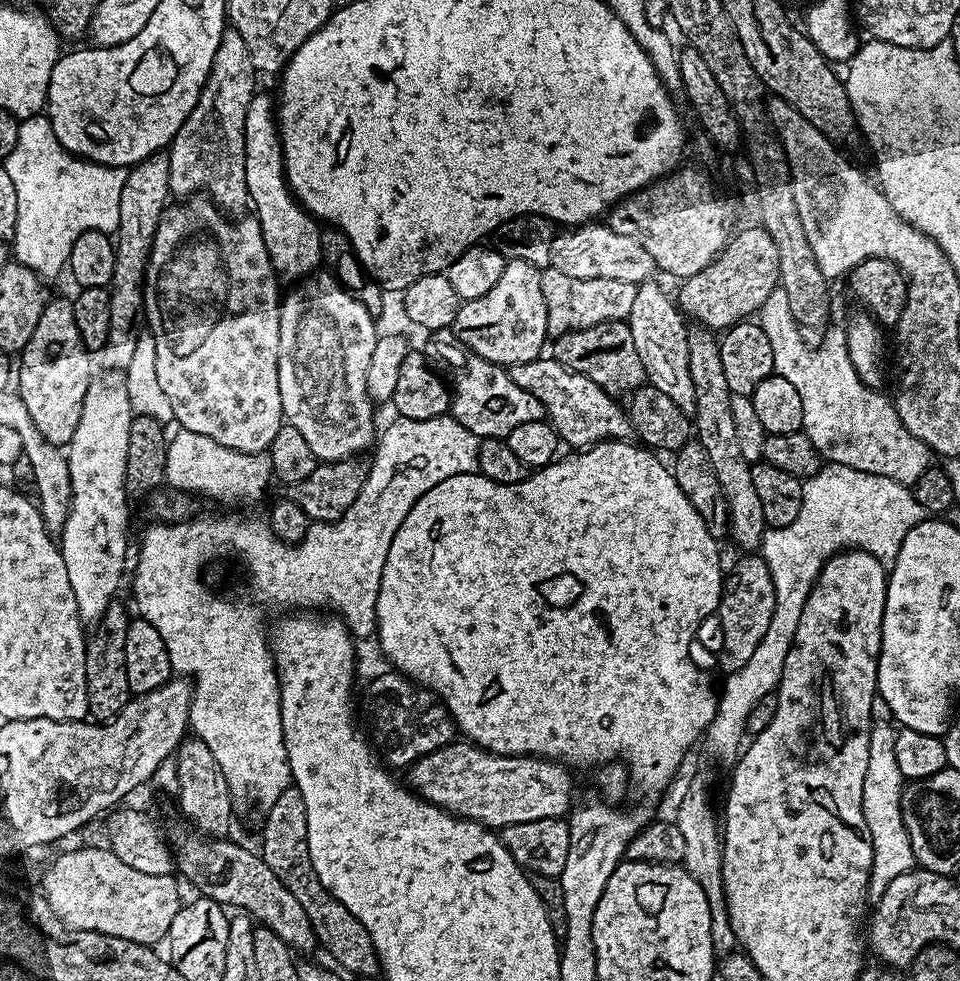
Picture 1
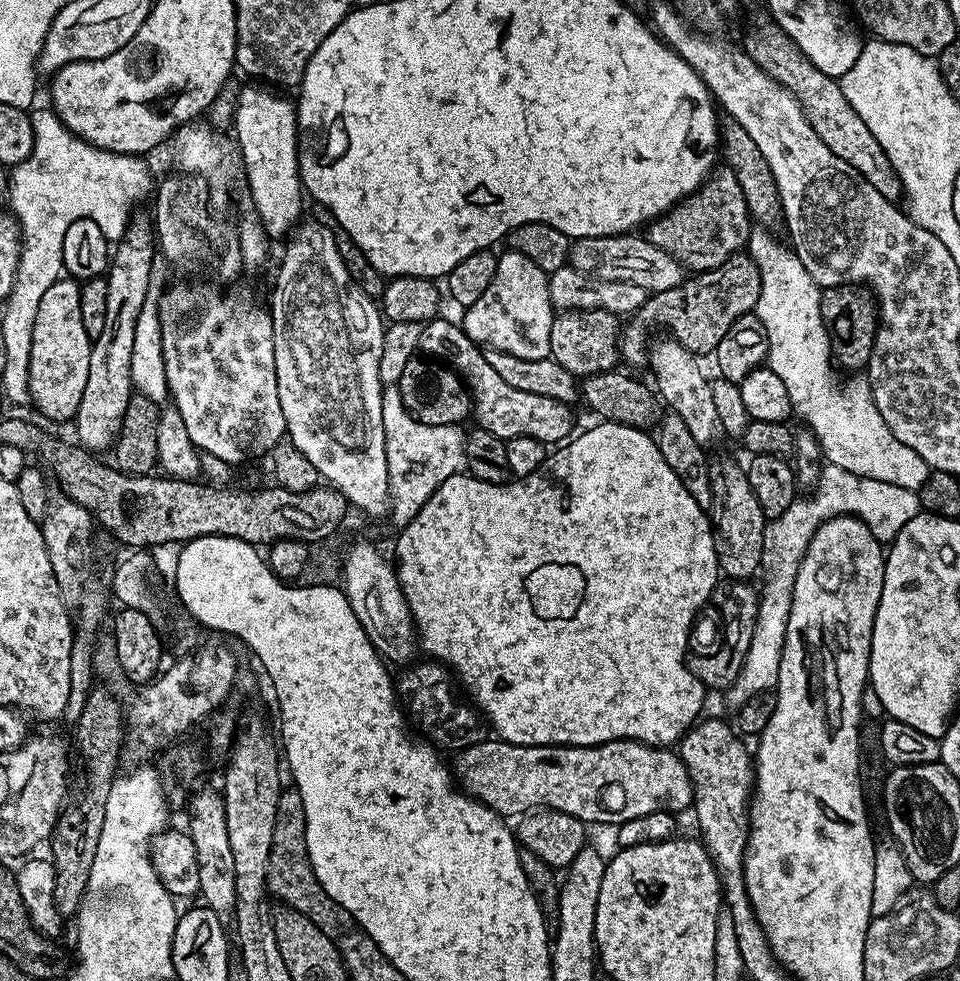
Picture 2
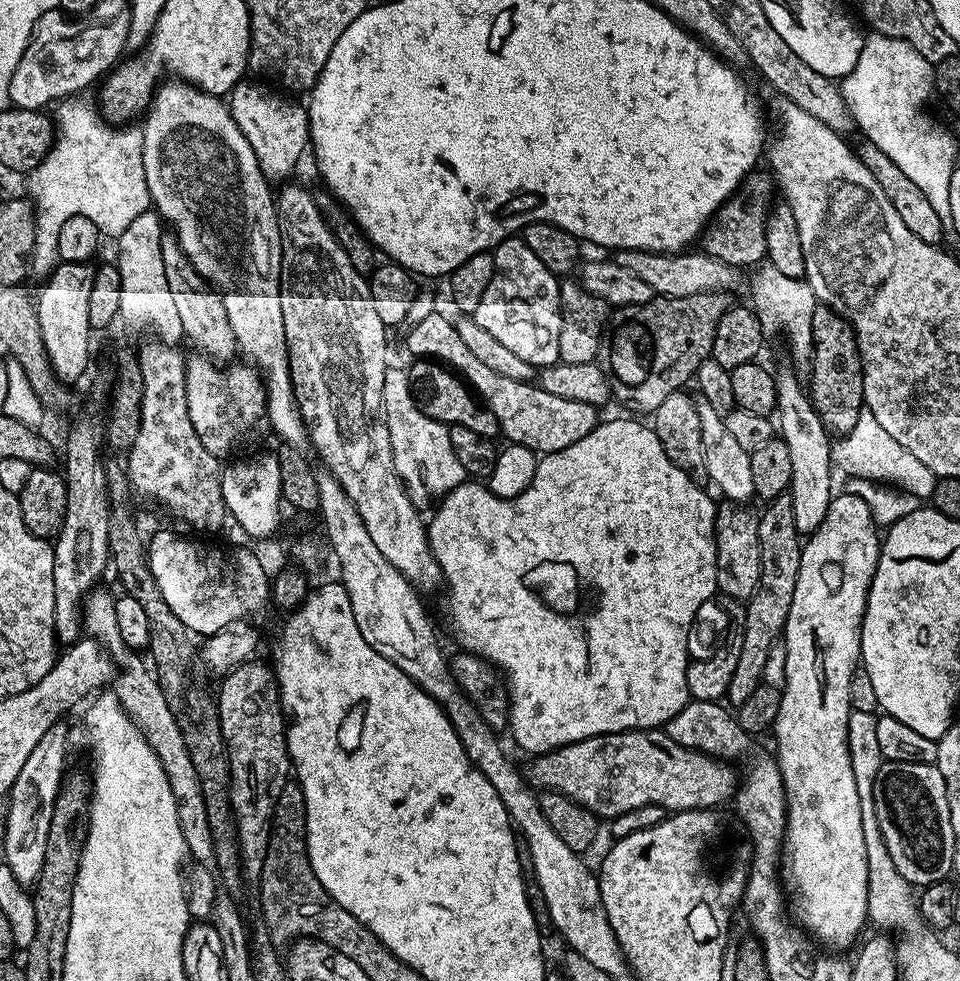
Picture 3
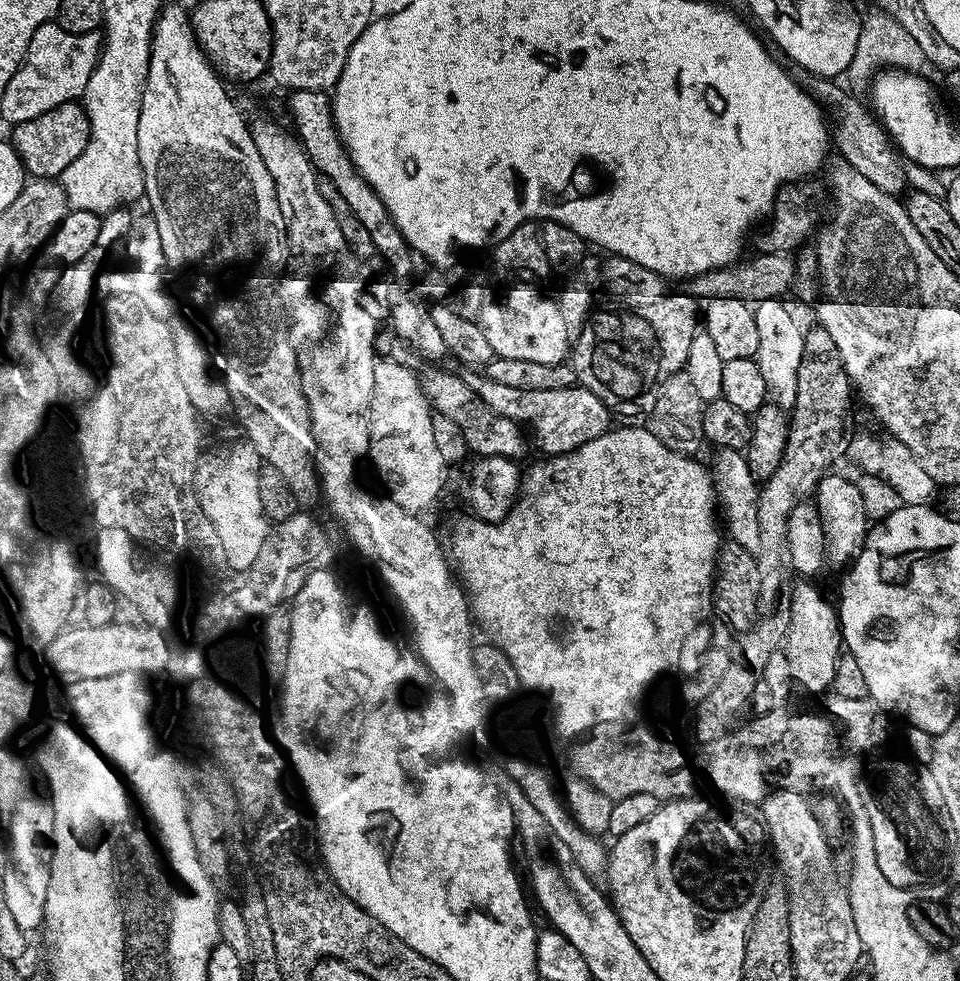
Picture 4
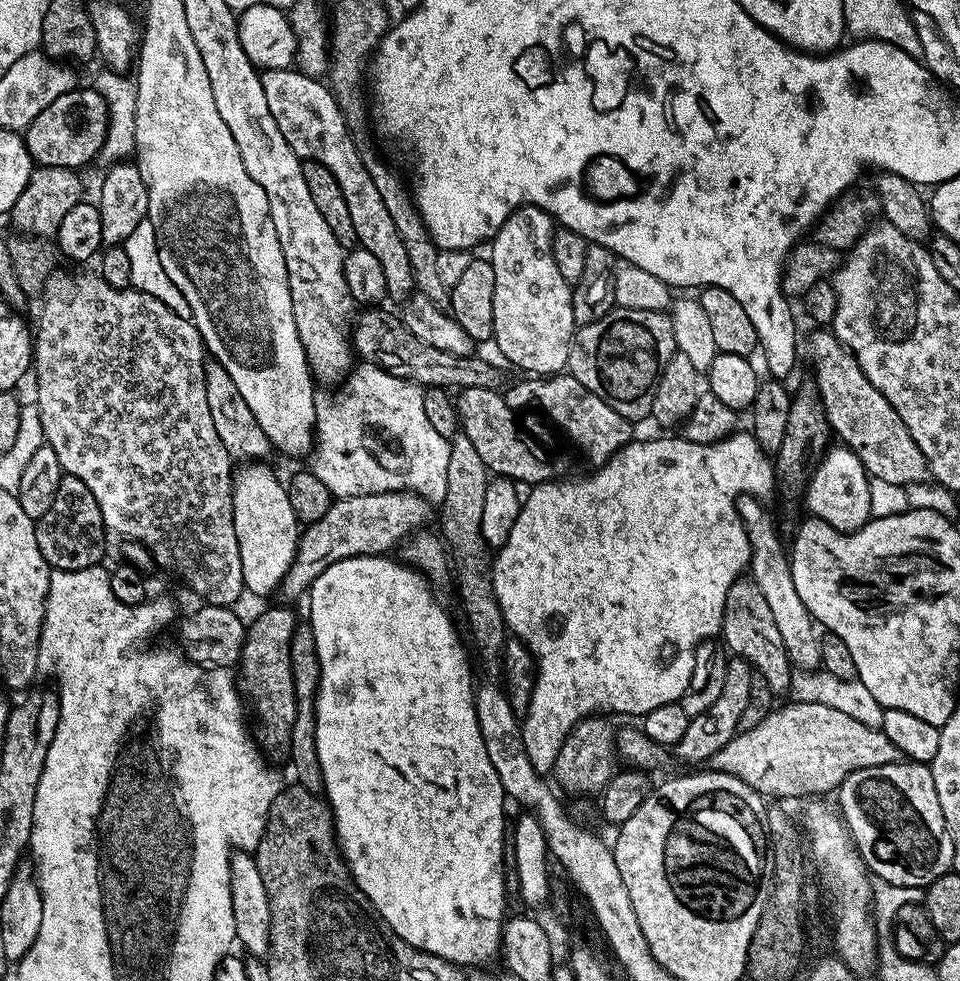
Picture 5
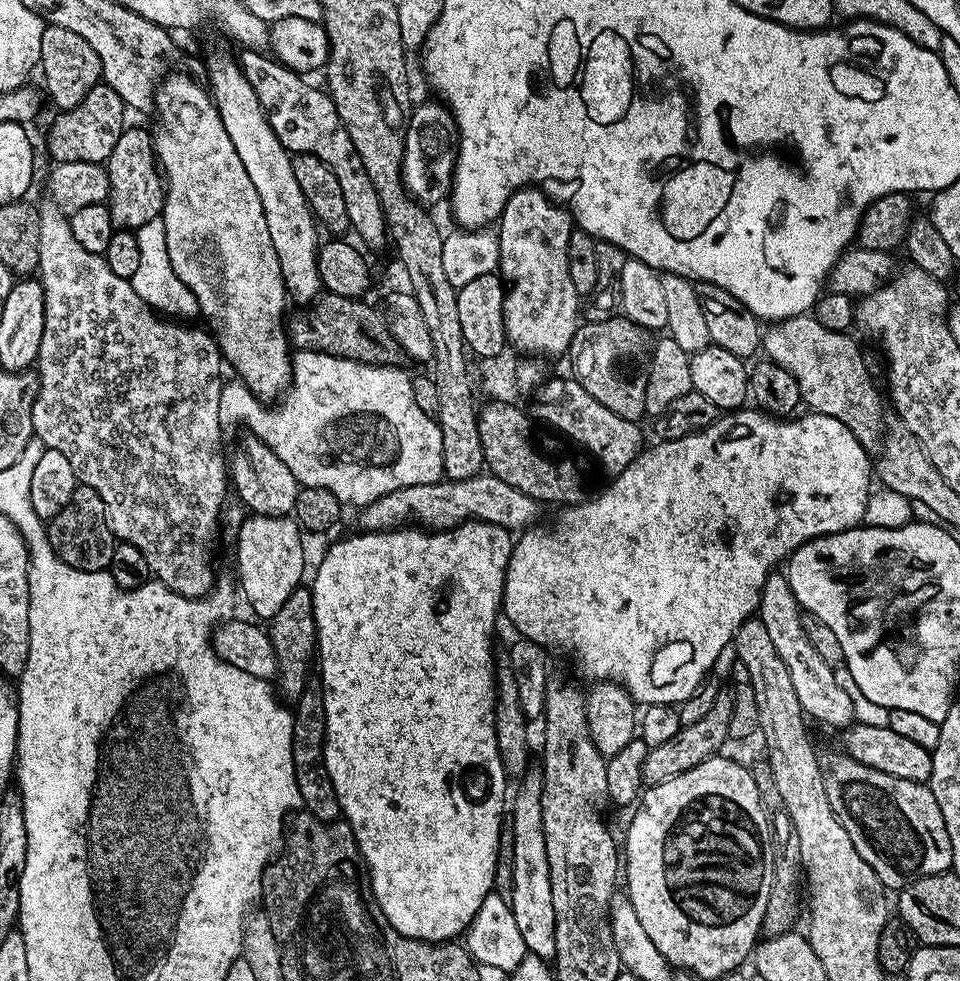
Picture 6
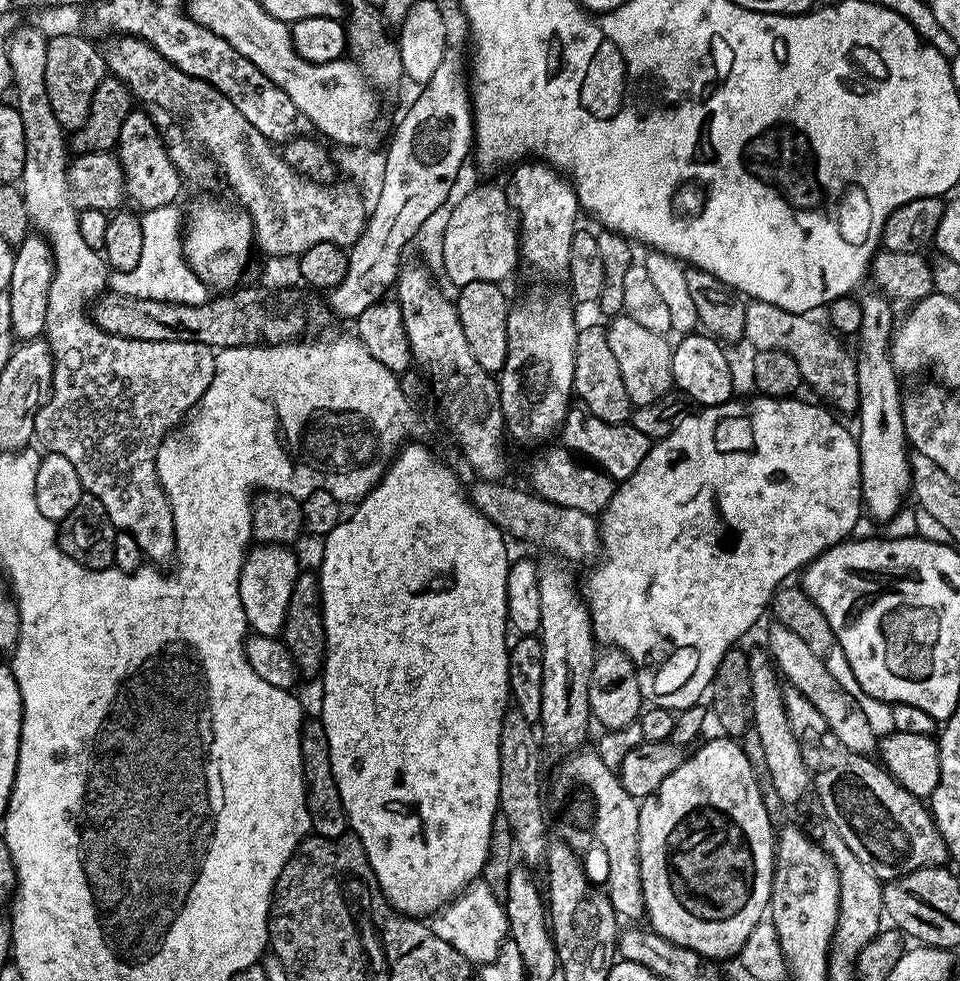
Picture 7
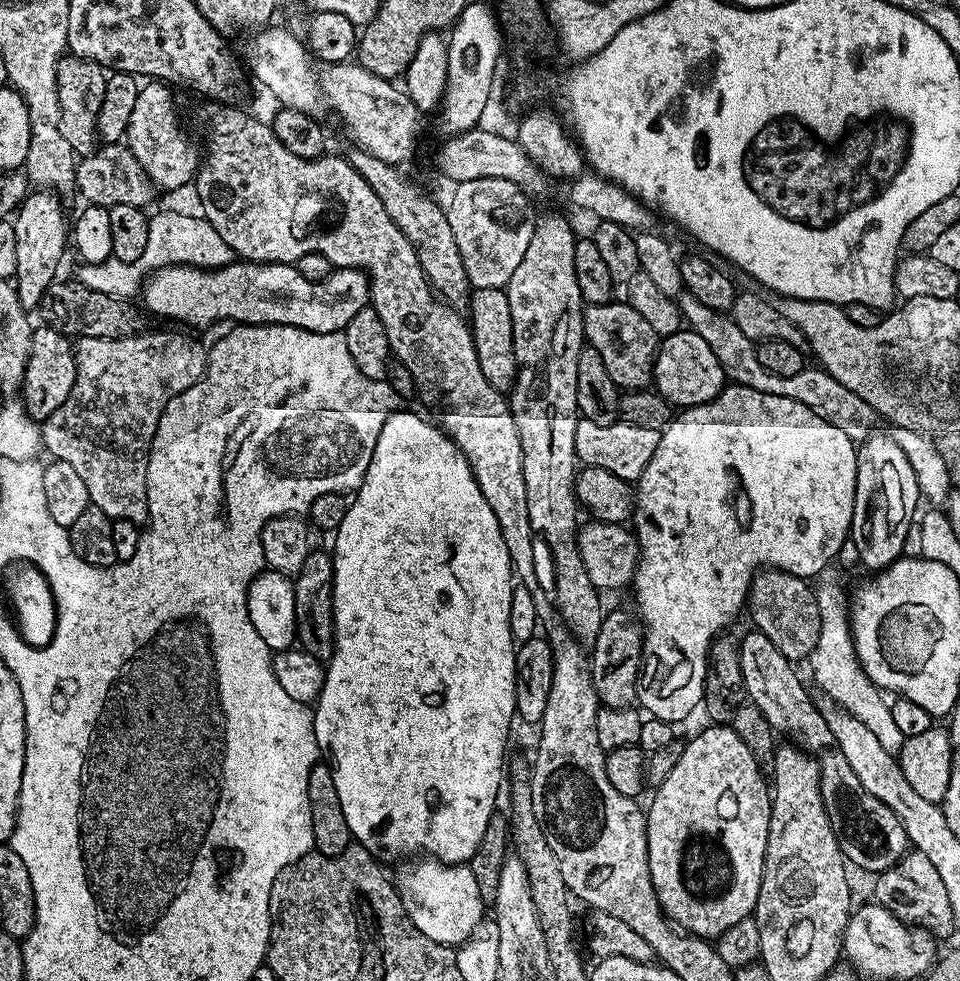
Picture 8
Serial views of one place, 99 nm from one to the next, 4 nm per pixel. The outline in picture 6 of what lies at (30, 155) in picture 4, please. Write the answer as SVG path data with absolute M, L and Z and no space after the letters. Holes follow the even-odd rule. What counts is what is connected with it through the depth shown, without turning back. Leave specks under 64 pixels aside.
M106 83L95 84L78 102L78 106L66 108L55 113L52 125L48 128L48 152L55 163L62 162L94 162L104 164L110 158L110 150L114 150L118 138L124 133L126 109L122 98L114 94L114 90Z

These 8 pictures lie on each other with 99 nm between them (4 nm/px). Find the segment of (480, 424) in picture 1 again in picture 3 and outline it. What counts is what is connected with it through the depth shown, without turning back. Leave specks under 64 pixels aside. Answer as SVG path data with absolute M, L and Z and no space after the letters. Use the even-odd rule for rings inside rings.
M437 310L430 313L422 322L411 325L408 331L408 348L416 358L435 358L447 367L455 370L466 381L469 388L483 400L484 405L498 418L500 436L509 444L521 444L537 454L547 454L566 450L566 446L574 446L578 438L586 438L590 430L598 423L597 405L586 402L574 402L570 398L558 398L555 394L546 394L539 383L527 380L505 378L497 374L473 354L458 338L455 323L447 320Z

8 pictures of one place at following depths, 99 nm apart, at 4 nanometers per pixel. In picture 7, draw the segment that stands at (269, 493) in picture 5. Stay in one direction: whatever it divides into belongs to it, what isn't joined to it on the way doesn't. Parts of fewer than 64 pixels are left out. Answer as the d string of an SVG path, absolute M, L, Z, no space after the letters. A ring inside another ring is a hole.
M260 544L249 551L240 571L239 598L251 631L260 636L275 637L283 631L286 607L299 573L297 558L285 545Z

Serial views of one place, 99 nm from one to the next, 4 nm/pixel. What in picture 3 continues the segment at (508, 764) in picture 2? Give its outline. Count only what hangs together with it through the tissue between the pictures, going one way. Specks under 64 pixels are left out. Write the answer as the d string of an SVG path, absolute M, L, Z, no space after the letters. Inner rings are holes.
M635 728L629 732L609 732L565 744L552 752L537 755L532 765L526 768L526 780L533 789L560 792L566 798L578 802L598 817L611 818L626 814L626 810L638 810L638 806L657 804L669 813L689 812L691 808L715 809L733 799L738 787L738 772L731 763L697 752L694 748L678 746L668 737L667 731Z

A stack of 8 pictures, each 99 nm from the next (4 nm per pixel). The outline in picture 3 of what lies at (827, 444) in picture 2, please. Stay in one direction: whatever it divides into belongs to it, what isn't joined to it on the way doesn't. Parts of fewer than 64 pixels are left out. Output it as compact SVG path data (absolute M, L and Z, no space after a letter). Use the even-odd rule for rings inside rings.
M763 263L756 271L758 272L754 276L750 304L759 319L761 328L768 334L783 330L795 362L807 365L812 355L811 319L818 303L816 295L813 294L806 280L789 278L773 264ZM868 408L859 412L858 422L847 435L835 439L831 448L833 467L844 472L849 479L865 482L886 484L889 487L901 489L903 492L914 494L921 500L929 499L937 482L937 477L928 466L923 465L910 450L899 445L894 438L879 425L874 414Z

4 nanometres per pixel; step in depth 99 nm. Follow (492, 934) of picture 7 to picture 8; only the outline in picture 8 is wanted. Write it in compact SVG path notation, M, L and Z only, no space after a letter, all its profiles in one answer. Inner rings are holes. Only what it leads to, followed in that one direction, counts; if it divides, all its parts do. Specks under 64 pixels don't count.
M420 858L413 868L404 868L394 876L396 893L408 917L434 942L459 946L485 919L486 905L478 894L478 882L471 867L464 864L444 864L440 860Z

